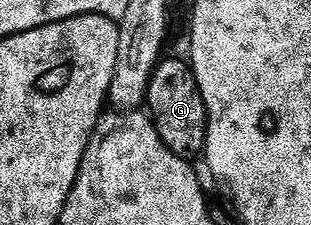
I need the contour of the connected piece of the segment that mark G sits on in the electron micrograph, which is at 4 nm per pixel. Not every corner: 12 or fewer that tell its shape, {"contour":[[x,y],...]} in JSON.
{"contour":[[162,58],[145,104],[163,146],[193,162],[209,115],[188,59]]}

